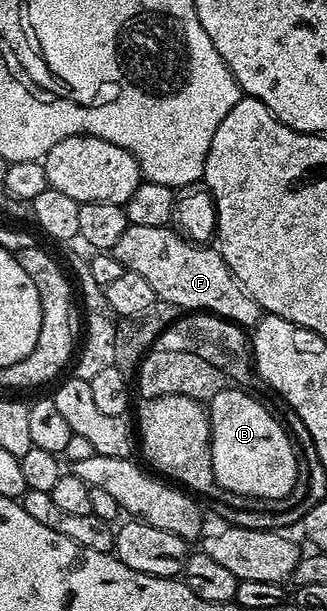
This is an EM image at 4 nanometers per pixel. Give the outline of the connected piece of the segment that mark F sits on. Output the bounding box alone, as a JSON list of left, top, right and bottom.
[111,224,263,330]

